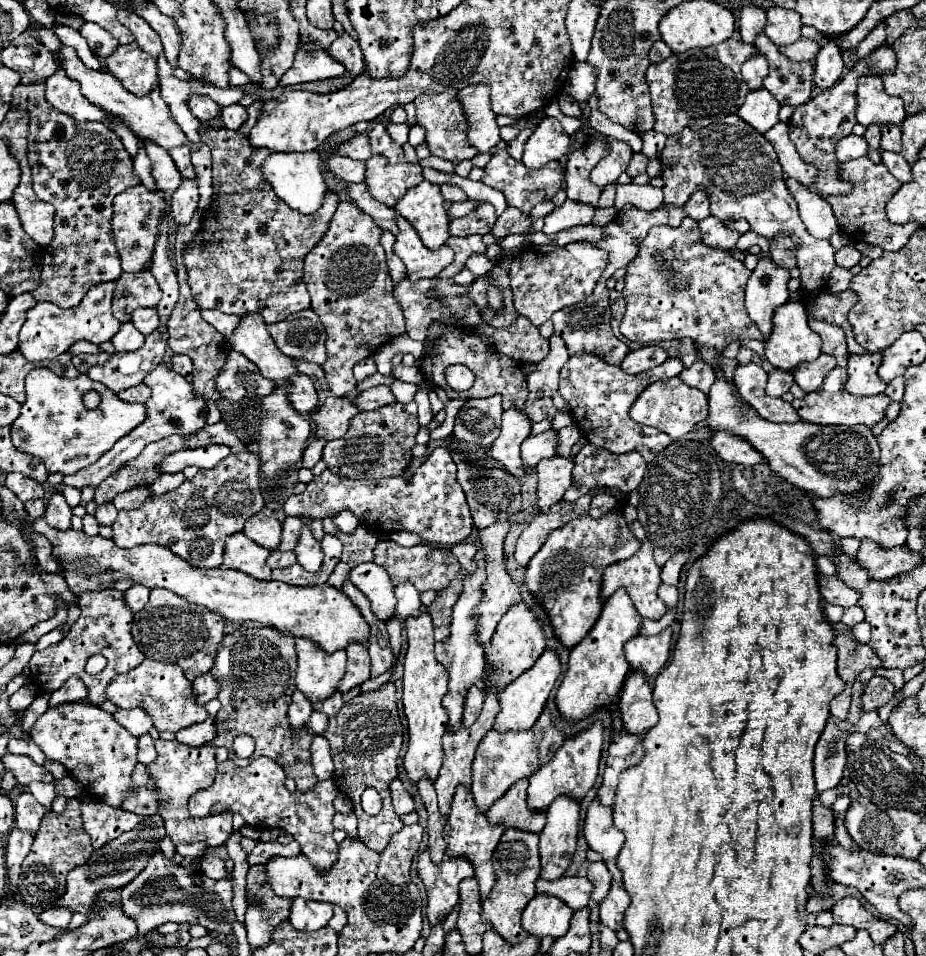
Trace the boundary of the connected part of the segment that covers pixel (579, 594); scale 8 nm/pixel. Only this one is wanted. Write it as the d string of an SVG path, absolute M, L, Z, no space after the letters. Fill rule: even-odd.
M613 510L601 518L577 518L553 530L541 550L531 558L525 584L547 610L557 638L567 648L573 648L573 644L585 636L601 612L603 570L613 562L631 558L639 548L641 540L629 532L623 512Z

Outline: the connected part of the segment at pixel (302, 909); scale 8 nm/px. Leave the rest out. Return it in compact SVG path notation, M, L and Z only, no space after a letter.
M291 898L291 910L289 910L289 924L301 932L315 932L333 916L333 906L327 902L311 902L303 898Z

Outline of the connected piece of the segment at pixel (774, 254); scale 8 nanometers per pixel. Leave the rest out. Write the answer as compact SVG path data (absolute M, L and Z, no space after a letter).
M773 240L773 244L771 244L771 260L781 268L793 270L795 268L795 260L793 260L789 250L791 250L789 240Z

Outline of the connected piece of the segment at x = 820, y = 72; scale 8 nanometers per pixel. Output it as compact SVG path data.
M827 44L819 50L815 58L815 86L829 88L843 76L843 58L841 50L835 44Z

